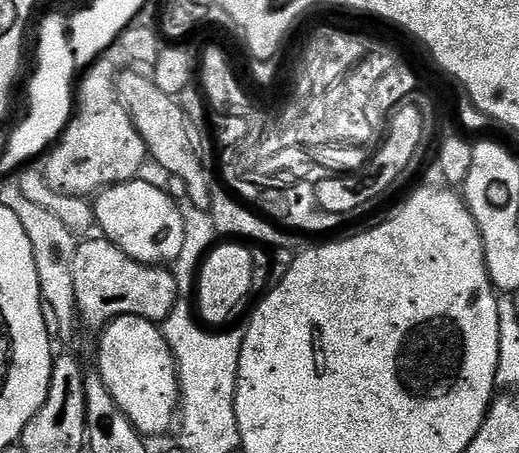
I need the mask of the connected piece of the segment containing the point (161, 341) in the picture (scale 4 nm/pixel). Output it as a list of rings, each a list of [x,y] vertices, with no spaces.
[[[142,314],[121,316],[101,329],[100,336],[102,341],[98,344],[96,365],[103,376],[104,386],[115,400],[116,406],[129,418],[132,426],[143,437],[162,436],[169,428],[171,431],[175,427],[176,417],[180,412],[178,367],[161,327],[155,321],[147,320]]]

